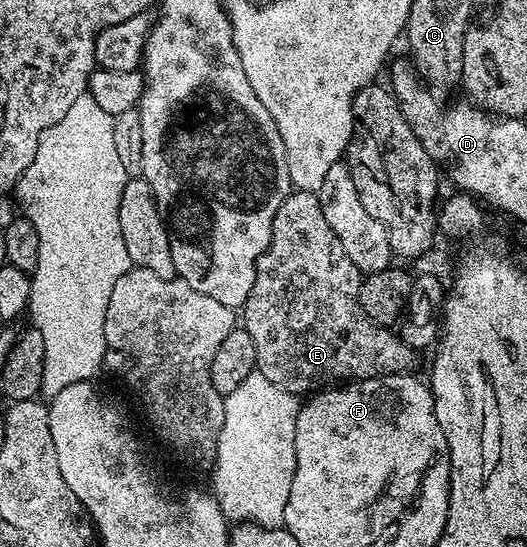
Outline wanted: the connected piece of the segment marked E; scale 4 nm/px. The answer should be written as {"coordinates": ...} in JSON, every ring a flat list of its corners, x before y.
{"coordinates":[[290,190,289,196,275,213,271,241,259,257,255,269,255,285,243,308,243,326,255,341,256,374,267,377,279,389,298,397,316,393,342,381,374,379,384,375,403,375,414,370,418,352,401,340,400,334,388,326,371,321,357,300,363,273,343,253,335,229,327,225,323,209,312,191]]}

